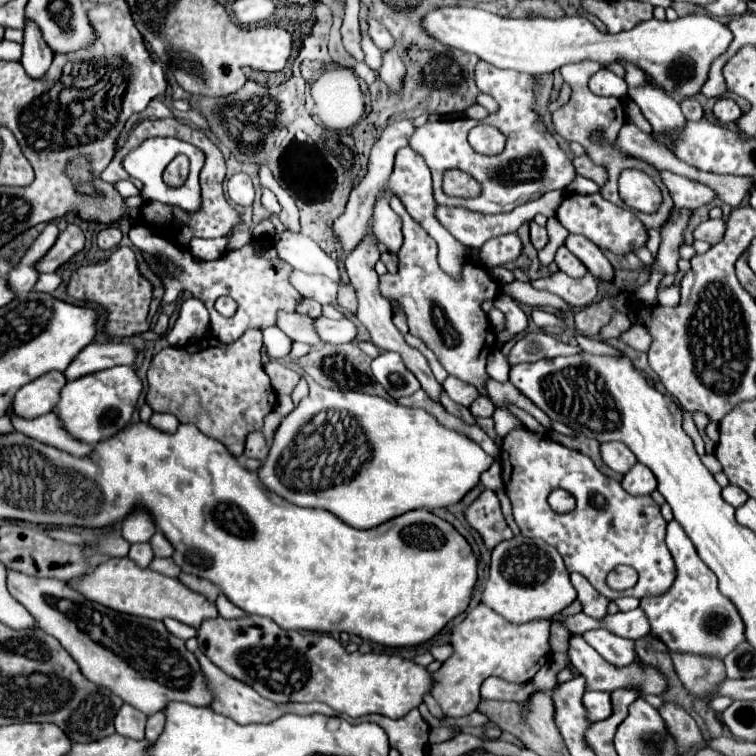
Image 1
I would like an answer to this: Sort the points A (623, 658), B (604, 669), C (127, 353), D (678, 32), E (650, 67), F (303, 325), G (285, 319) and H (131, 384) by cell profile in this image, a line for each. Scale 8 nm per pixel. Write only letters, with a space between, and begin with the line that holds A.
A
B
C
D E
F G
H

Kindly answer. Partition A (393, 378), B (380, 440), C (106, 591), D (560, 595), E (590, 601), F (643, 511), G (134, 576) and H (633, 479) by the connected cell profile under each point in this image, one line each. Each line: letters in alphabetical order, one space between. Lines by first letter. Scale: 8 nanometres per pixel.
A
B
C G
D
E
F
H

